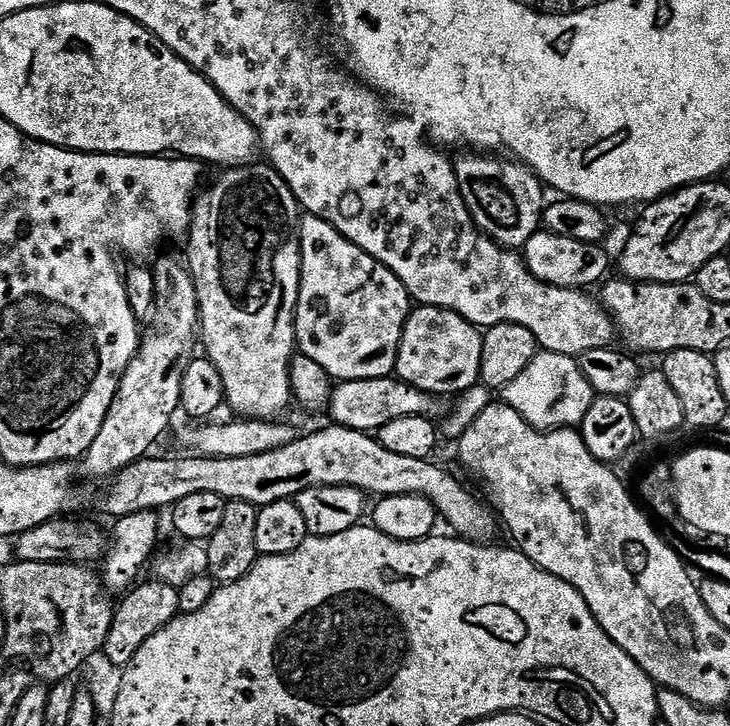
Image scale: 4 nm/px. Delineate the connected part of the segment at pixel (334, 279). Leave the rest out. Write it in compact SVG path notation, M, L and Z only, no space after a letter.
M305 215L298 224L298 239L301 253L308 254L315 248L329 248L336 252L325 254L324 260L328 264L312 264L309 268L307 265L307 275L301 279L300 297L296 303L296 342L299 351L314 358L314 362L318 362L318 366L322 366L322 370L326 370L326 374L336 382L391 377L396 370L400 335L410 311L410 297L402 282L385 264L379 264L351 240L345 240L344 235L322 216Z

